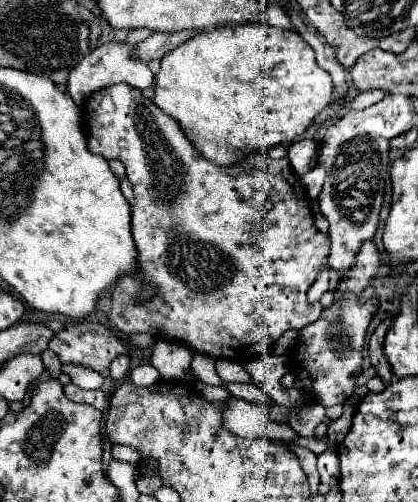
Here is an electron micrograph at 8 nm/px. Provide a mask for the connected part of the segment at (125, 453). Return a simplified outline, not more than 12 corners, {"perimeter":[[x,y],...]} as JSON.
{"perimeter":[[113,445],[111,453],[129,465],[141,465],[141,455],[131,447]]}

